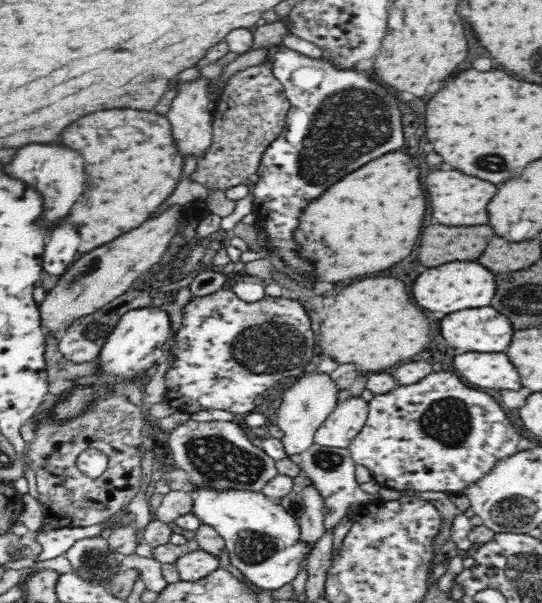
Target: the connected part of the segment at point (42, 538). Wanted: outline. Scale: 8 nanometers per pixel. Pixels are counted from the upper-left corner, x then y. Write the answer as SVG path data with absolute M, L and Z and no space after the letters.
M125 504L121 510L117 510L113 516L109 516L107 520L92 524L91 526L81 526L73 528L62 528L61 530L37 531L31 536L36 542L42 546L42 551L34 557L34 560L49 560L61 556L63 552L69 550L77 540L81 538L89 538L100 534L102 529L113 522L119 521L127 512L128 504Z

